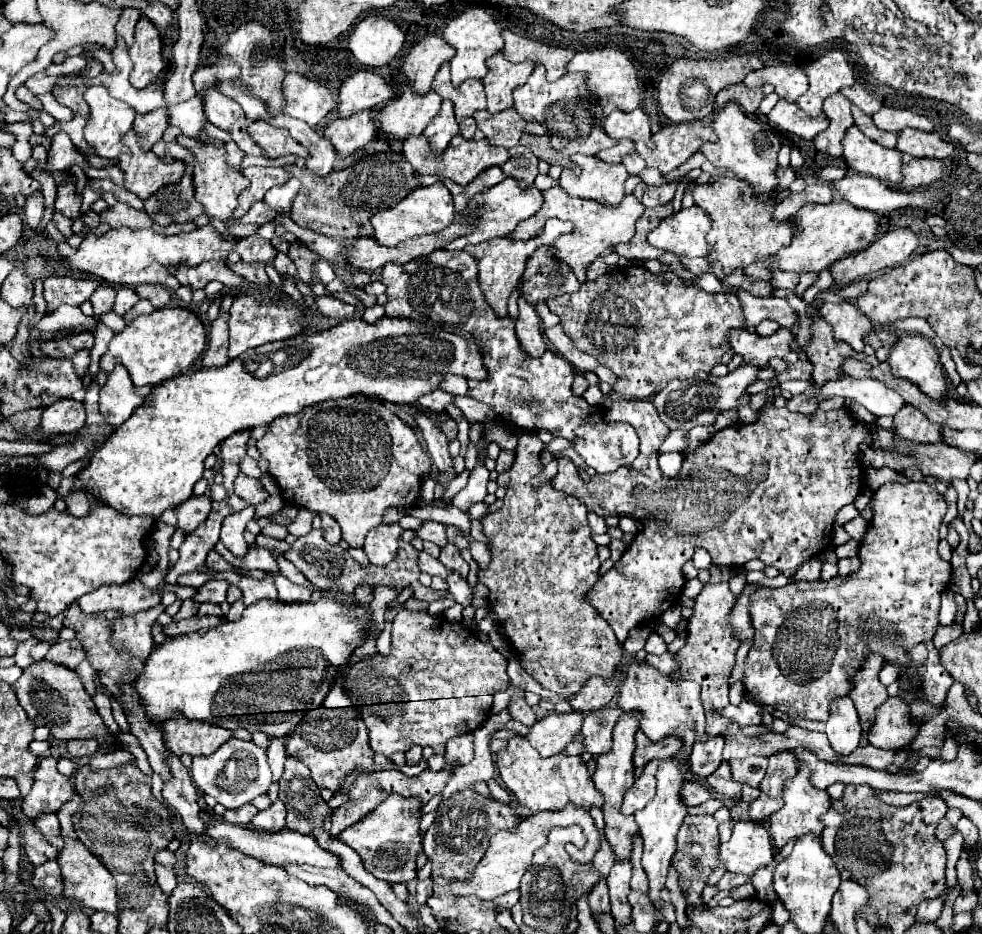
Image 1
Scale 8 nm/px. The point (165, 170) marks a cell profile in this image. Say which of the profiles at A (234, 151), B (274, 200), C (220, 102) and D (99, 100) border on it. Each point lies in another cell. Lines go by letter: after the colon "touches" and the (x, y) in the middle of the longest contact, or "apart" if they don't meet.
A: apart
B: apart
C: apart
D: touches (124, 144)

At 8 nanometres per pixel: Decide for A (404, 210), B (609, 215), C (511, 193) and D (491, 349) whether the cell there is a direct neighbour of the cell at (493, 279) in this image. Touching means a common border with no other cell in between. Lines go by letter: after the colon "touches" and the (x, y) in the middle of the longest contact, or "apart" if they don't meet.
A: apart
B: touches (562, 220)
C: touches (485, 241)
D: touches (481, 285)

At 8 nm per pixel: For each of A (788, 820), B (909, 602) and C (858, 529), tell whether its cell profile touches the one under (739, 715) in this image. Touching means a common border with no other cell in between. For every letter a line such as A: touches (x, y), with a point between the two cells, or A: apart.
A: apart
B: touches (756, 701)
C: apart

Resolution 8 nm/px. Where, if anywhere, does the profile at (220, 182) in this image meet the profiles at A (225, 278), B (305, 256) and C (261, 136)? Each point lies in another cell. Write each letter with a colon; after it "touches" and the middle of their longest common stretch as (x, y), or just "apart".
A: apart
B: apart
C: apart

